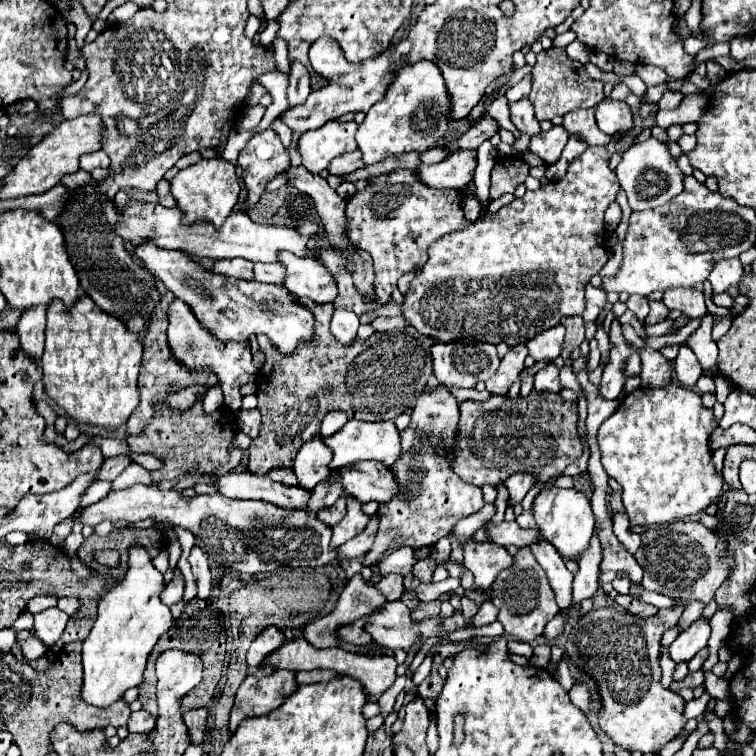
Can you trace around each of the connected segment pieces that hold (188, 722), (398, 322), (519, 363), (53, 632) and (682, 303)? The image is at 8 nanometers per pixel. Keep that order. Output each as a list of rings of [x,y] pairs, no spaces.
[[[197,708],[197,710],[189,710],[183,716],[183,722],[189,730],[189,738],[191,744],[201,744],[203,742],[203,734],[205,734],[205,722],[207,722],[207,708]]]
[[[395,316],[395,318],[375,318],[375,320],[371,322],[371,326],[373,326],[373,330],[383,332],[383,330],[397,330],[397,328],[405,328],[405,326],[407,326],[407,322],[405,322],[401,316]]]
[[[523,344],[513,346],[501,360],[499,368],[497,368],[497,378],[489,378],[487,380],[487,390],[491,394],[499,394],[505,396],[511,388],[511,384],[515,382],[515,378],[519,376],[519,372],[523,370],[523,360],[527,358],[527,348]]]
[[[57,606],[35,614],[35,634],[37,634],[37,638],[43,644],[51,646],[63,634],[67,620],[69,620],[69,616],[63,610],[59,610]]]
[[[669,288],[663,292],[663,304],[669,310],[679,310],[687,314],[689,318],[703,316],[707,312],[701,288]]]

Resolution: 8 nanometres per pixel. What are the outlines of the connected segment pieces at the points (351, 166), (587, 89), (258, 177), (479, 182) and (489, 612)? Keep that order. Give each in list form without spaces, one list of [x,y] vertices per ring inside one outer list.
[[[355,150],[351,154],[341,154],[339,158],[331,160],[327,166],[327,172],[335,174],[335,176],[345,176],[345,174],[355,172],[361,166],[363,166],[363,162],[359,162],[359,150]]]
[[[553,46],[537,54],[537,64],[533,66],[532,88],[528,98],[535,106],[535,118],[541,122],[565,116],[575,108],[593,108],[605,98],[605,94],[603,94],[603,82],[593,80],[585,72],[585,66],[581,62],[575,62],[567,56],[565,48]]]
[[[269,128],[253,136],[249,144],[241,150],[239,166],[243,168],[243,180],[249,190],[249,198],[245,206],[245,210],[249,210],[251,206],[257,204],[267,182],[271,182],[273,178],[277,178],[279,174],[291,168],[291,160],[279,136]]]
[[[485,140],[479,150],[477,150],[477,170],[475,170],[475,188],[477,188],[477,198],[481,202],[481,210],[487,210],[487,202],[489,202],[489,176],[491,176],[491,168],[497,162],[497,152],[493,148],[493,144],[489,140]]]
[[[483,602],[483,606],[479,608],[479,612],[471,618],[471,624],[473,624],[473,626],[485,626],[485,624],[495,622],[495,618],[497,618],[495,606],[493,606],[491,602]]]

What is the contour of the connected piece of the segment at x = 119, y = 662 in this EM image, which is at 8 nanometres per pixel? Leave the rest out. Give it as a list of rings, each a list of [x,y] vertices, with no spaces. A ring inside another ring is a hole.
[[[133,546],[129,550],[129,570],[125,574],[125,580],[101,598],[99,616],[93,624],[91,634],[83,640],[81,698],[87,704],[107,708],[113,702],[121,700],[129,688],[143,682],[147,656],[151,654],[159,636],[165,634],[173,624],[169,606],[159,600],[163,588],[163,574],[153,568],[153,562],[145,548]]]

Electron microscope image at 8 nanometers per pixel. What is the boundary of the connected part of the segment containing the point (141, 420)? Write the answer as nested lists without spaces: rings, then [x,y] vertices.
[[[169,292],[157,306],[155,310],[151,312],[151,320],[147,322],[145,330],[145,340],[143,340],[143,364],[141,364],[141,372],[139,372],[139,396],[141,396],[141,402],[139,406],[133,410],[129,422],[127,422],[127,434],[139,434],[143,430],[143,426],[147,426],[147,422],[151,420],[151,414],[153,414],[153,406],[155,402],[161,402],[165,404],[165,398],[171,390],[181,390],[185,386],[191,386],[191,384],[213,384],[217,386],[217,376],[215,374],[207,374],[207,372],[197,372],[197,374],[191,374],[191,370],[187,370],[185,366],[179,366],[175,362],[175,358],[171,356],[171,350],[167,346],[167,336],[165,336],[165,328],[167,328],[167,306],[171,304],[171,300],[175,300],[175,296]]]

